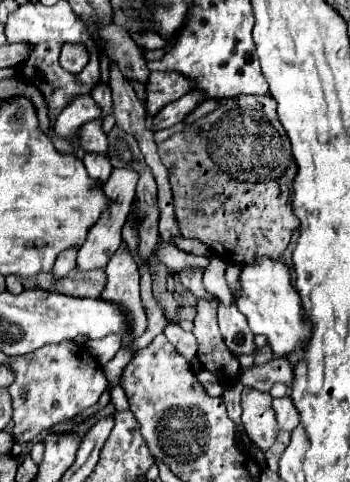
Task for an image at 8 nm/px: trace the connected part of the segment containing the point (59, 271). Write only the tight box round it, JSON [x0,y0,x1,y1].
[53,248,77,278]

